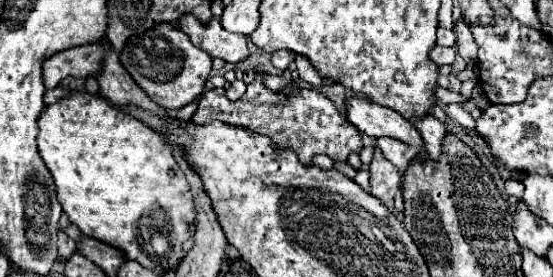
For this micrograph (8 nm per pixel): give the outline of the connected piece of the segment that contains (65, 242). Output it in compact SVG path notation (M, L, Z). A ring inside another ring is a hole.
M58 230L58 256L66 258L72 256L74 252L76 252L76 242L64 230Z

